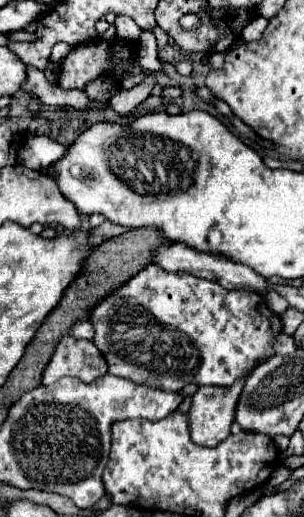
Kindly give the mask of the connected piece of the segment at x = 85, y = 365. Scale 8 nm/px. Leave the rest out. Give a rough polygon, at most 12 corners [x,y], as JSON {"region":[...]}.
{"region":[[62,336],[42,384],[92,382],[106,362],[90,340]]}

